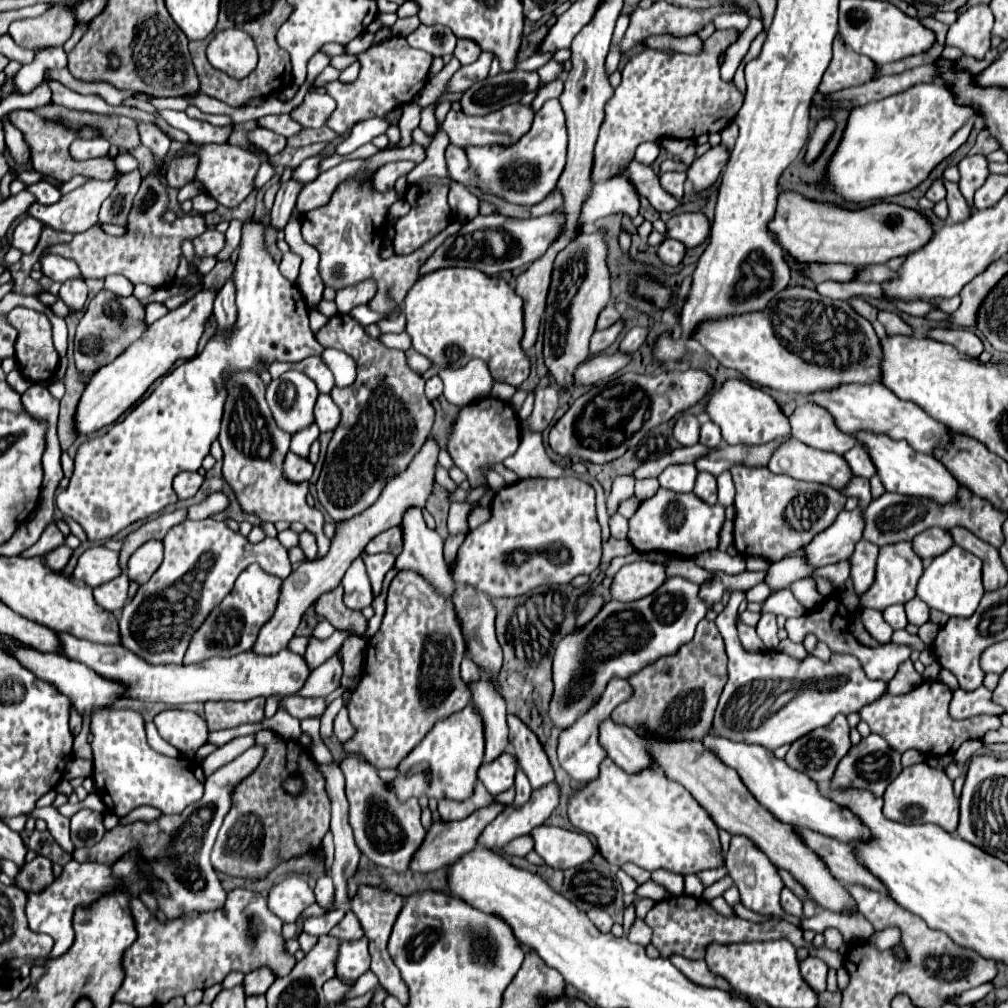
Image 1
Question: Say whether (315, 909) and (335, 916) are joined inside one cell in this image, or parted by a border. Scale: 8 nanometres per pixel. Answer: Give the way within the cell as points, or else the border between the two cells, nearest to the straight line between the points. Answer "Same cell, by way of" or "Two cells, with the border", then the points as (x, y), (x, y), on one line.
Two cells, with the border (303, 933), (304, 920), (310, 919), (311, 917), (324, 916), (324, 914), (327, 914), (330, 910)

